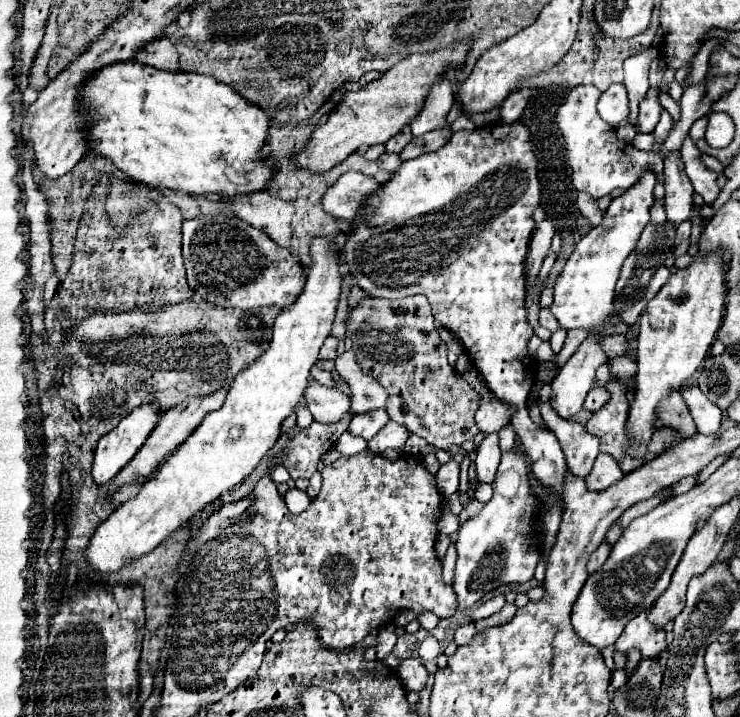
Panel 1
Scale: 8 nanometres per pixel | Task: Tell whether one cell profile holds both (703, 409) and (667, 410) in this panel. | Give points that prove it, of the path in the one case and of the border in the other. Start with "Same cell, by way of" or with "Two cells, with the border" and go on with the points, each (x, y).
Two cells, with the border (681, 390), (684, 403), (686, 403), (686, 405), (688, 406), (688, 411), (690, 411), (691, 418), (694, 419), (694, 423), (696, 423), (697, 433)

